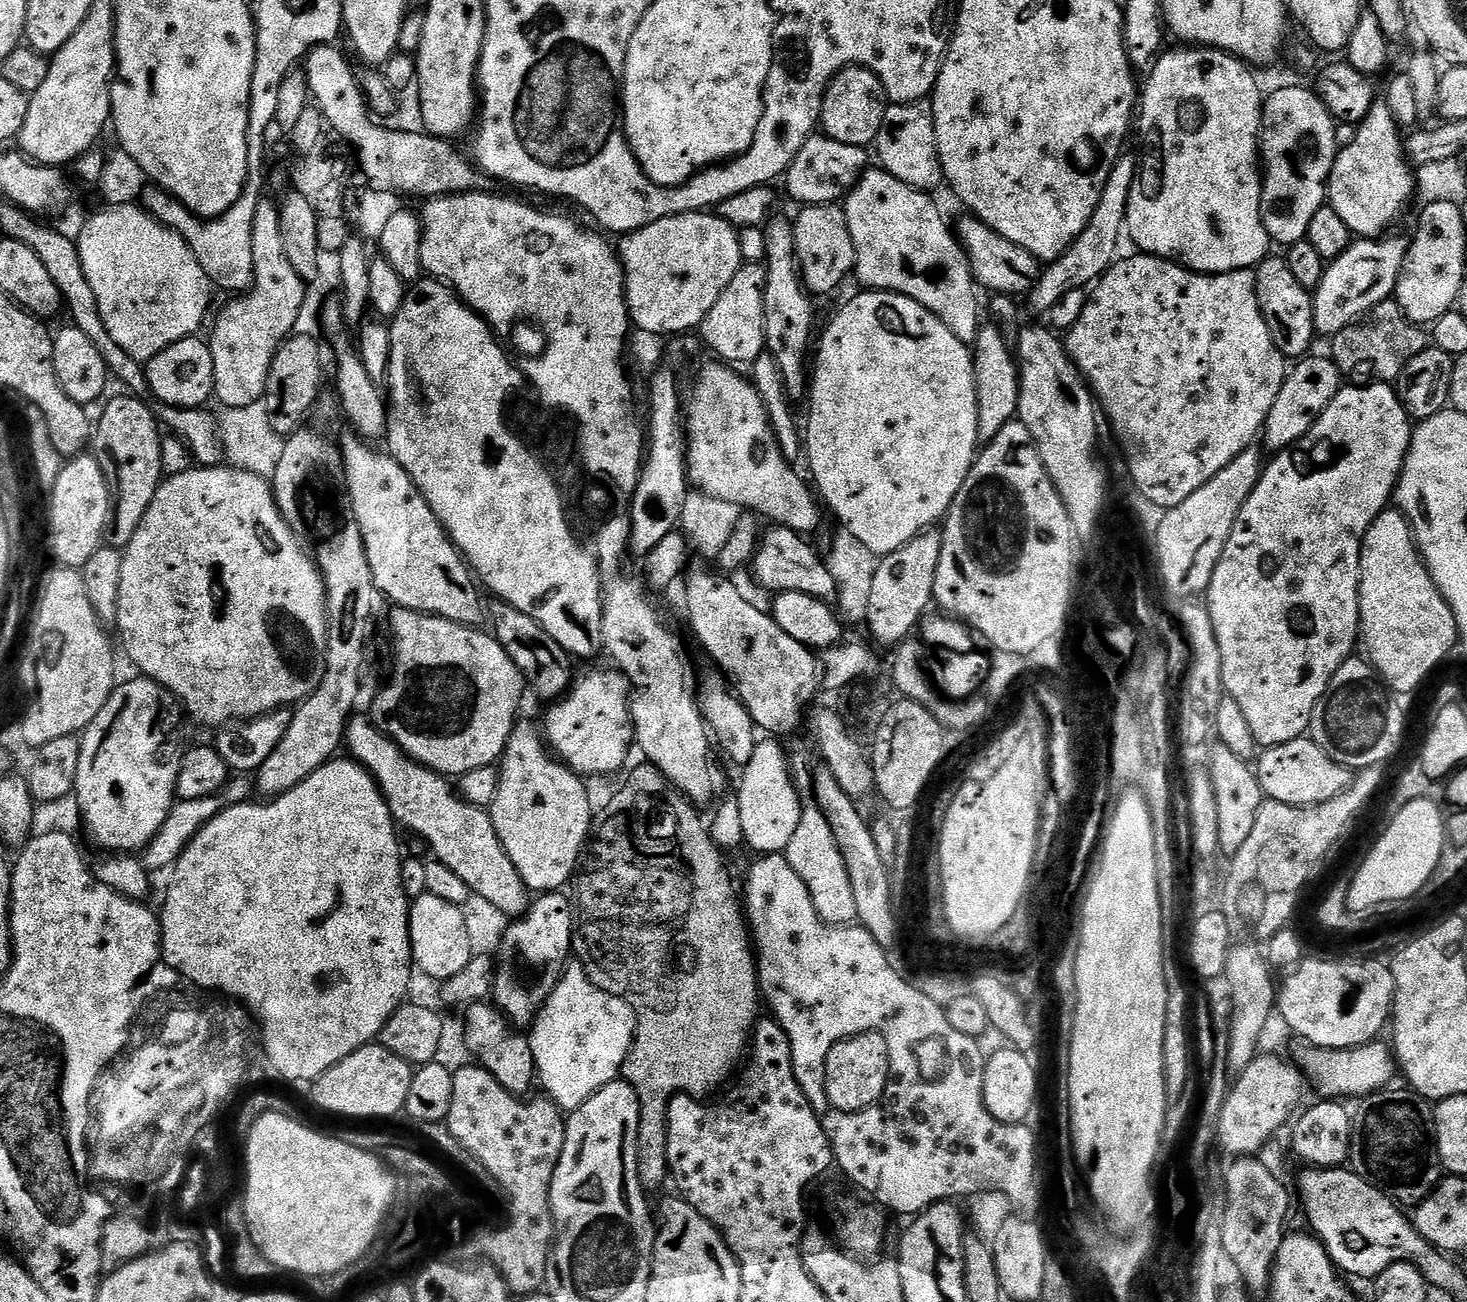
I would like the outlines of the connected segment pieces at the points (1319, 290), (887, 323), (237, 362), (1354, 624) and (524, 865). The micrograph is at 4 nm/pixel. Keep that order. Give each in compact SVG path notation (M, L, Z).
M1385 235L1383 238L1360 238L1349 244L1337 260L1331 261L1325 267L1324 277L1319 286L1314 290L1314 307L1312 310L1312 327L1325 338L1337 336L1342 330L1346 330L1352 324L1368 315L1374 306L1378 306L1384 300L1389 299L1396 291L1396 279L1404 265L1404 259L1408 253L1409 237Z
M860 290L860 293L833 318L828 324L828 329L824 332L824 337L820 340L820 349L814 352L814 360L816 356L816 369L811 369L810 372L810 391L807 393L806 401L808 400L808 429L803 429L802 432L802 448L806 453L806 460L808 456L808 468L812 471L811 483L814 485L815 491L818 493L819 499L828 503L828 508L834 515L840 519L839 527L846 531L858 540L858 542L866 547L867 550L872 551L876 557L883 558L888 556L894 550L904 548L906 542L910 542L915 536L920 535L921 532L927 532L933 527L935 522L943 521L948 514L948 508L952 504L952 499L958 494L958 490L962 486L962 482L966 478L968 471L972 469L972 461L978 455L978 437L976 434L976 427L978 426L978 418L976 417L976 369L974 367L974 356L970 351L969 345L962 343L960 340L954 338L954 334L937 318L932 312L928 312L918 302L914 302L909 296L899 296L897 292L882 292L879 290Z
M269 198L261 199L258 210L254 210L254 230L252 245L254 246L254 278L249 291L237 295L211 321L212 337L206 343L214 362L214 382L212 391L215 399L224 403L228 410L252 410L263 401L266 390L266 378L270 374L270 366L274 362L276 352L281 344L293 333L298 312L302 310L305 282L290 266L286 258L286 250L282 250L282 230L280 229L280 210L277 201Z
M1364 382L1359 386L1344 386L1341 387L1340 392L1330 402L1330 406L1326 406L1326 410L1316 419L1314 426L1300 441L1291 448L1285 448L1284 451L1275 453L1271 458L1272 461L1267 461L1266 467L1263 469L1259 482L1254 486L1254 490L1246 498L1246 502L1242 506L1242 510L1238 514L1238 518L1234 522L1234 526L1230 530L1230 538L1226 542L1226 546L1222 550L1222 558L1218 562L1218 566L1214 570L1214 578L1210 582L1208 591L1206 593L1206 609L1210 622L1213 624L1214 634L1216 635L1217 648L1220 651L1221 658L1221 682L1223 684L1223 691L1226 693L1227 699L1238 702L1238 710L1242 710L1243 717L1250 726L1250 730L1254 734L1257 745L1264 748L1273 748L1275 744L1282 742L1290 742L1294 738L1305 735L1308 730L1308 723L1312 721L1314 714L1314 706L1318 706L1318 698L1322 698L1322 694L1326 694L1326 686L1330 686L1330 678L1334 678L1334 670L1338 670L1338 666L1342 666L1342 662L1346 662L1352 655L1352 647L1357 647L1358 641L1361 639L1360 634L1360 545L1364 542L1364 536L1370 530L1373 524L1381 514L1389 507L1390 501L1393 499L1396 482L1400 471L1404 469L1404 456L1408 452L1408 447L1412 441L1412 434L1414 431L1414 421L1409 416L1408 411L1402 406L1402 402L1396 396L1396 389L1388 382Z
M524 722L512 729L504 754L498 761L498 779L494 802L490 809L492 825L504 847L504 853L516 868L525 888L536 894L552 894L564 883L573 879L584 850L584 841L592 825L594 807L588 801L585 781L575 772L565 768L559 760L550 755L541 733Z

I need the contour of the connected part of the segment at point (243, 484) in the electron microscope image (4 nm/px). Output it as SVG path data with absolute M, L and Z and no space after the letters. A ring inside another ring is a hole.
M200 466L189 467L187 472L177 476L169 476L161 483L159 490L154 494L154 502L146 510L138 530L134 530L134 538L130 538L127 548L122 552L122 578L120 579L120 589L118 590L118 618L115 627L120 628L120 640L124 643L124 652L132 659L132 664L137 668L141 677L158 682L162 687L168 689L177 701L197 720L200 724L209 724L210 727L219 729L221 726L231 725L233 722L251 722L259 717L275 713L276 708L283 704L299 705L305 700L309 700L318 690L318 686L324 680L324 665L326 663L326 641L328 639L328 610L326 607L326 596L322 591L322 573L316 567L315 559L311 555L304 553L304 548L300 545L298 537L292 533L289 521L280 513L276 506L276 494L272 491L272 485L265 477L255 476L249 472L241 472L239 468L231 466L217 466L214 468L205 468Z

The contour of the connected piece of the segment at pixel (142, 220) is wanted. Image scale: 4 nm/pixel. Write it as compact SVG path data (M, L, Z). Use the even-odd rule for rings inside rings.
M139 203L102 208L85 222L80 236L75 237L82 270L86 274L86 282L90 282L90 290L94 290L98 314L110 338L127 356L138 362L147 362L174 342L199 333L196 331L203 326L204 319L205 324L209 319L208 307L212 304L214 286L210 278L206 278L206 270L198 266L198 258L194 258L184 238L157 222Z

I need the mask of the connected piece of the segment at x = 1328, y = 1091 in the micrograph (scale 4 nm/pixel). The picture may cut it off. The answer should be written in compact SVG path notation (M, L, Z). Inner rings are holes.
M1373 1042L1357 1048L1317 1048L1300 1046L1294 1057L1294 1063L1304 1074L1304 1079L1317 1092L1317 1097L1336 1102L1340 1096L1363 1098L1373 1092L1383 1092L1389 1087L1392 1075L1397 1075L1398 1065L1395 1055L1387 1043Z

